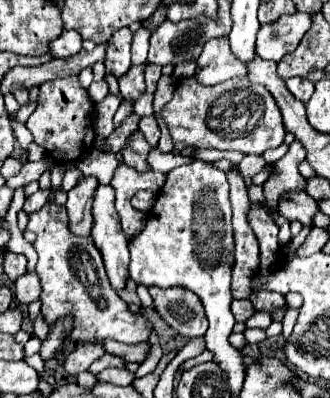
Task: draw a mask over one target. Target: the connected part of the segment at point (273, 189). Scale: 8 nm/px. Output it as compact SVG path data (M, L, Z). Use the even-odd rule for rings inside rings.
M294 140L290 144L290 150L288 154L278 160L274 164L276 172L274 176L262 186L264 188L264 196L266 196L266 202L276 210L278 208L278 198L282 198L282 194L286 190L304 190L304 184L306 180L300 176L298 172L298 164L306 158L306 152L302 150L302 144L298 140Z

